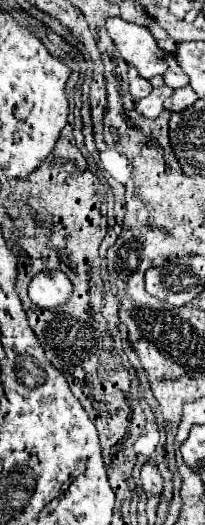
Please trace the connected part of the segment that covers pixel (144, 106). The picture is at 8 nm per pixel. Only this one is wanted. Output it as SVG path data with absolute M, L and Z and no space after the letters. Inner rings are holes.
M162 86L162 88L154 88L150 92L150 96L146 96L144 100L136 102L136 110L146 116L146 118L158 118L164 112L164 100L172 96L172 88L170 86Z

